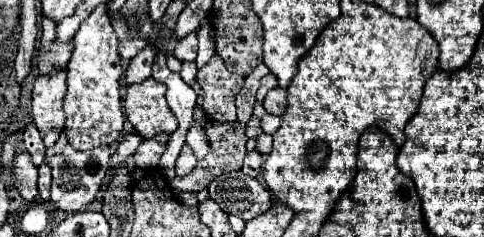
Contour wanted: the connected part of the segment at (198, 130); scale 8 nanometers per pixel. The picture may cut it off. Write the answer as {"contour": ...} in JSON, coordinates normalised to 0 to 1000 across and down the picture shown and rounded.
{"contour":[[[399,506],[399,532],[386,557],[386,608],[395,616],[395,633],[403,641],[403,658],[411,675],[419,675],[428,658],[428,641],[432,641],[432,599],[424,582],[424,549],[407,506]]]}

